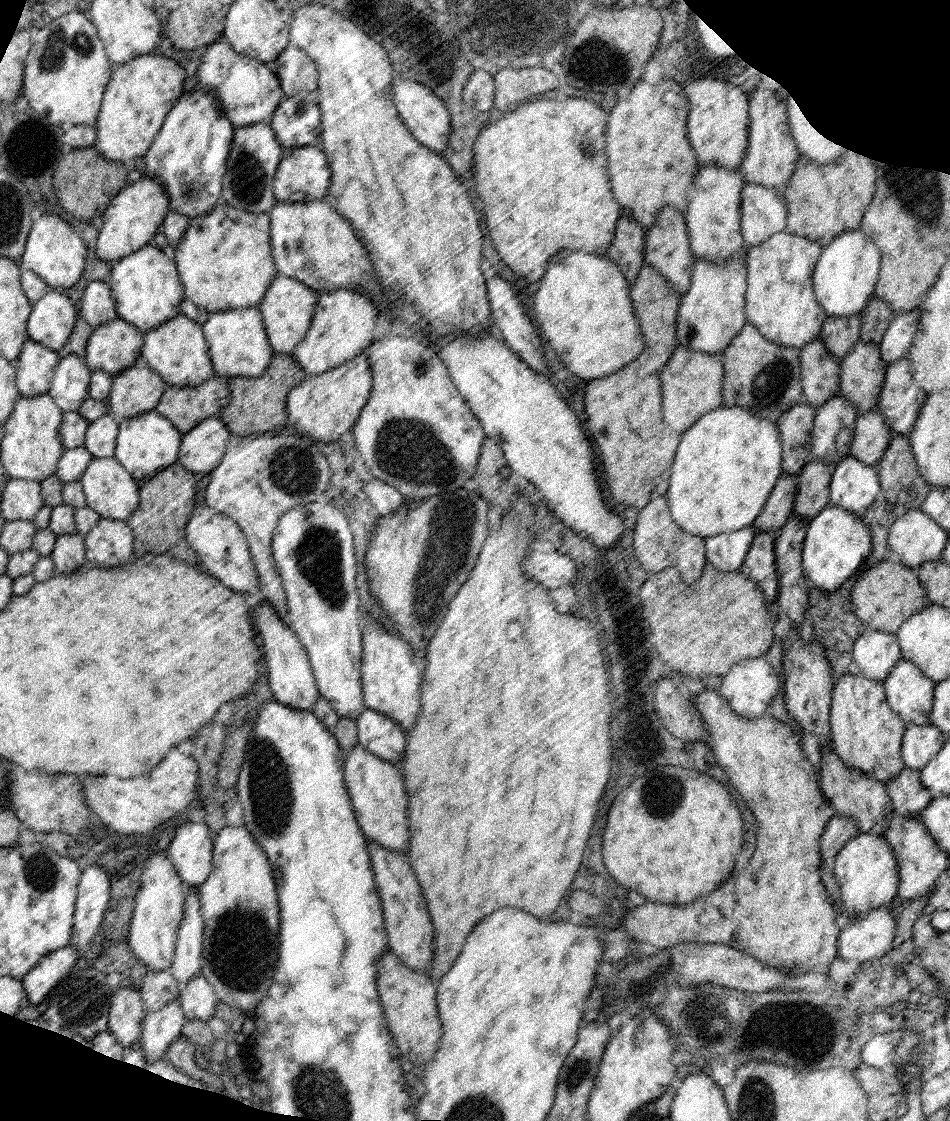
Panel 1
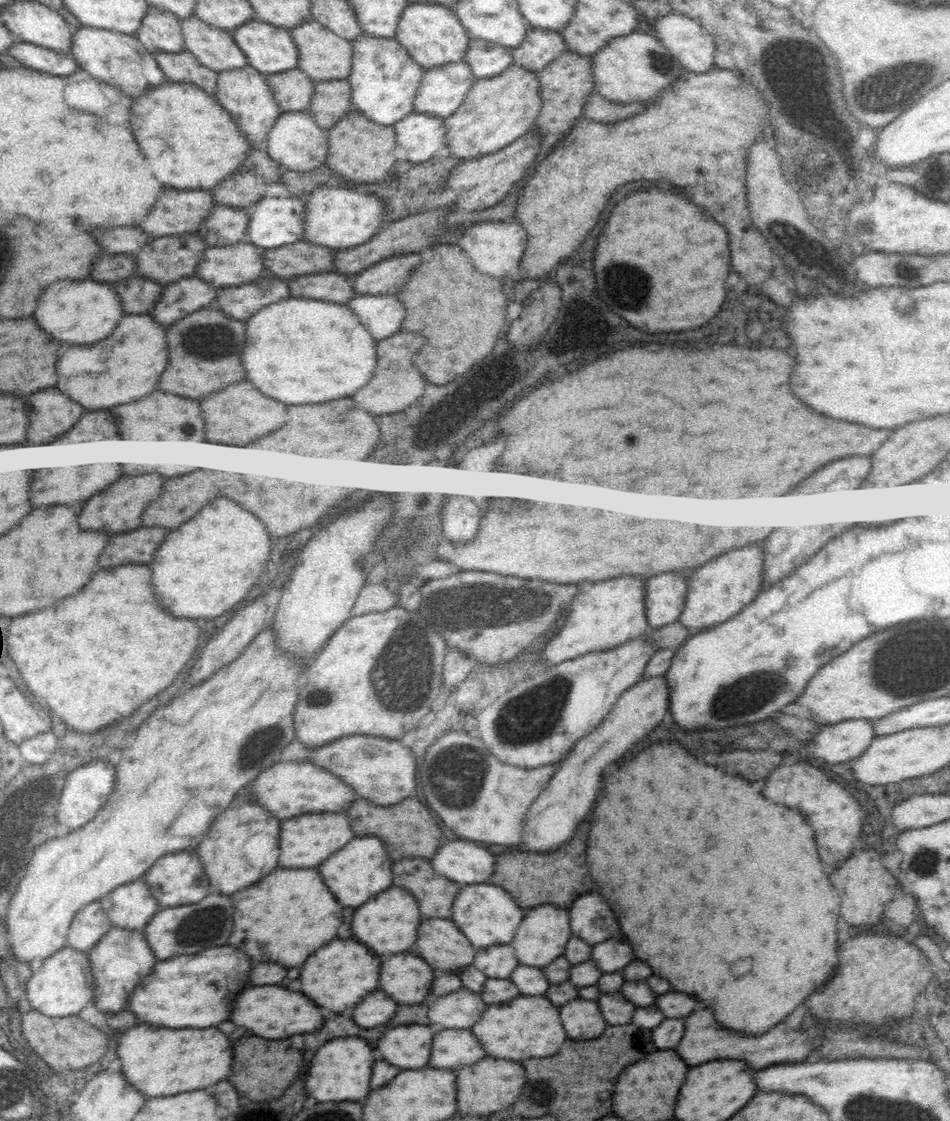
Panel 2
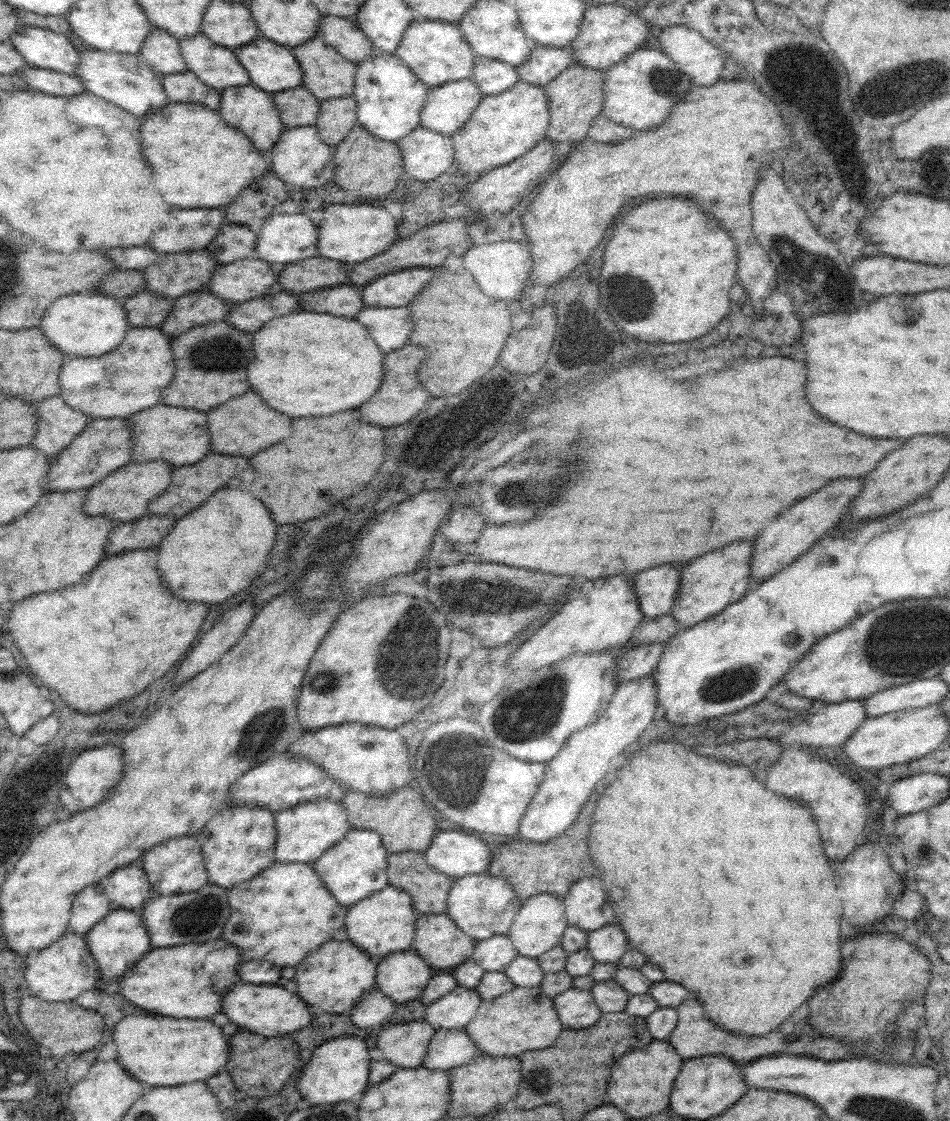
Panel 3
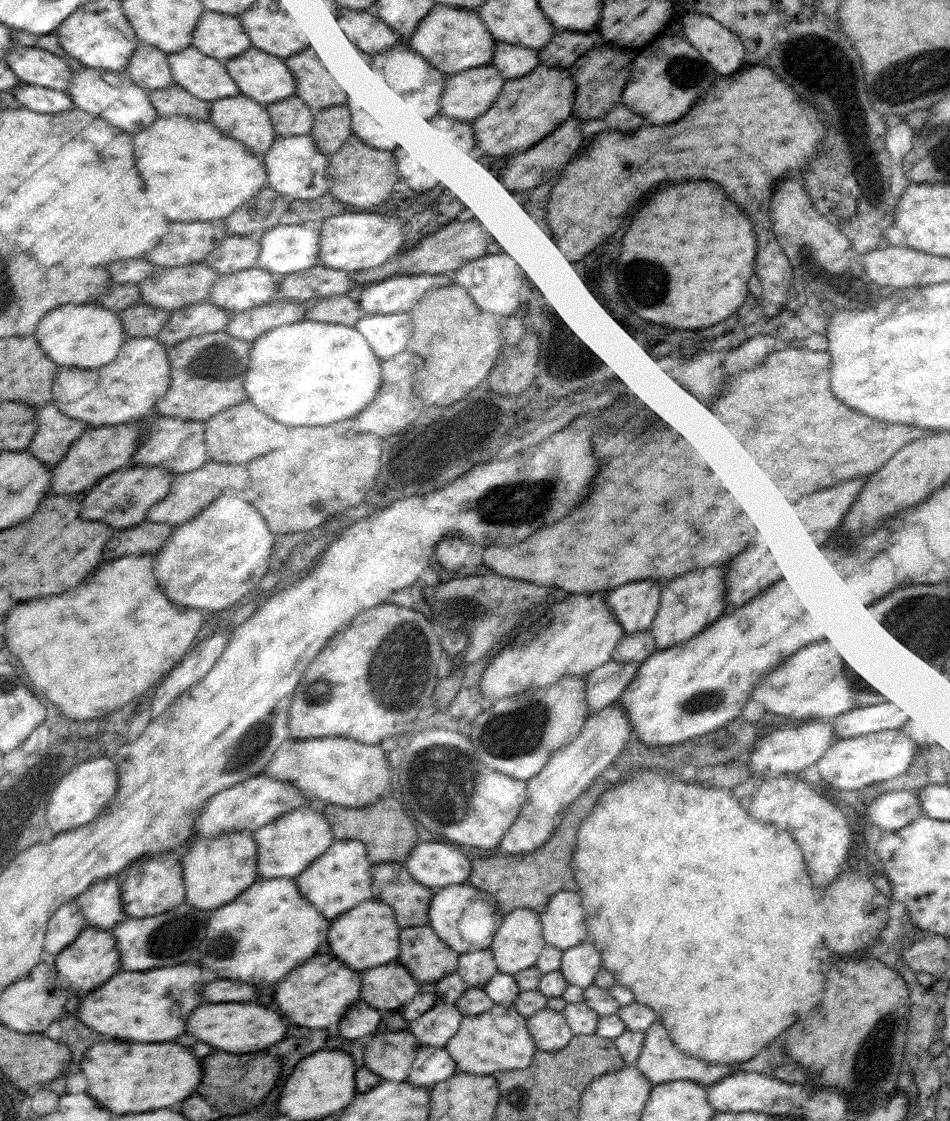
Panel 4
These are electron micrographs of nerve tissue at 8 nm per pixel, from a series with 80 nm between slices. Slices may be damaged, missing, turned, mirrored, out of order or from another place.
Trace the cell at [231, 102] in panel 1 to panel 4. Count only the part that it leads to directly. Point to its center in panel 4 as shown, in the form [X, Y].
[91, 959]

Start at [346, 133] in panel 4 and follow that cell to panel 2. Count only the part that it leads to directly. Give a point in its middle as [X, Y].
[332, 100]

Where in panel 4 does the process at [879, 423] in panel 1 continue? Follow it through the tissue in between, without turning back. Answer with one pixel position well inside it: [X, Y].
[236, 253]

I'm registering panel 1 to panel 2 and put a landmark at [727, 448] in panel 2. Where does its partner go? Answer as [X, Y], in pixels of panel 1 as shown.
[476, 833]

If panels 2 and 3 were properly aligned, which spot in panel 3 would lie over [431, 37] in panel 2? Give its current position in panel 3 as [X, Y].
[431, 55]

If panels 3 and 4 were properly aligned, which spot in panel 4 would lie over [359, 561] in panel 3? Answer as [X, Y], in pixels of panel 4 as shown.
[348, 571]

